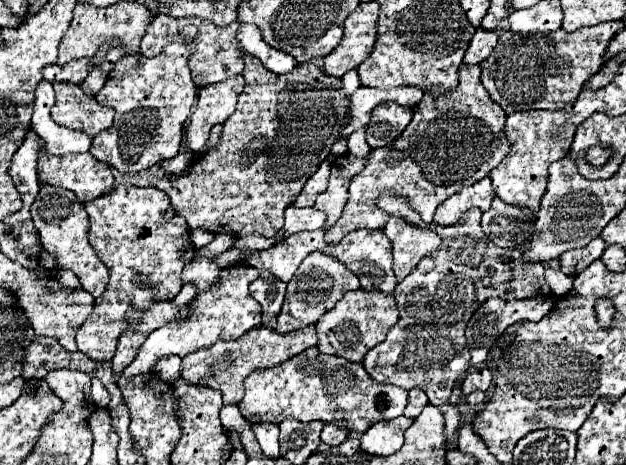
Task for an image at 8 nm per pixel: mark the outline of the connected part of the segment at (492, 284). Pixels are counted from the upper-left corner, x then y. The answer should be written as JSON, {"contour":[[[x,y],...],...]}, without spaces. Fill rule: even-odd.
{"contour":[[[384,192],[384,196],[376,200],[376,206],[388,214],[406,218],[410,224],[438,232],[442,246],[440,250],[422,258],[412,274],[408,274],[394,288],[400,320],[388,332],[386,340],[364,356],[362,364],[376,382],[394,384],[400,388],[422,388],[428,394],[428,400],[442,410],[444,438],[450,442],[460,430],[462,416],[458,406],[448,404],[448,396],[456,380],[470,368],[470,352],[466,346],[464,328],[472,314],[492,296],[504,300],[546,300],[553,293],[550,287],[548,294],[543,292],[548,288],[545,287],[545,269],[542,264],[524,264],[520,260],[520,250],[498,248],[482,234],[482,212],[478,208],[470,208],[460,224],[438,226],[432,222],[426,226],[422,224],[420,214],[410,208],[408,200],[392,196],[392,192]]]}

